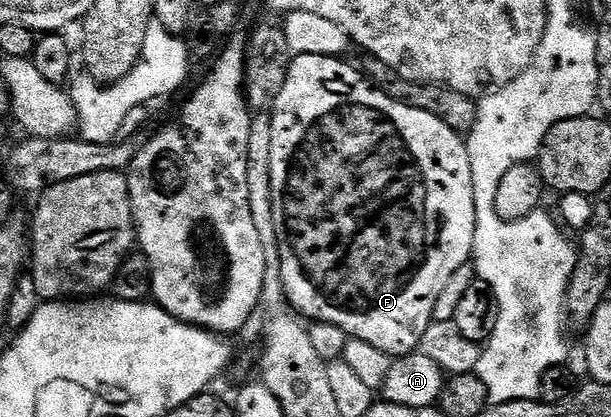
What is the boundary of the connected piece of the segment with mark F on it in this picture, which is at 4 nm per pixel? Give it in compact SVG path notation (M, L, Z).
M296 55L290 60L284 89L276 97L272 125L272 217L276 221L276 241L280 257L280 277L291 307L306 321L340 325L346 336L368 341L392 357L413 355L424 337L424 329L434 322L434 310L440 293L460 265L471 262L476 237L476 201L472 193L472 165L466 139L448 129L440 117L404 105L379 91L357 66L349 67L333 55Z

